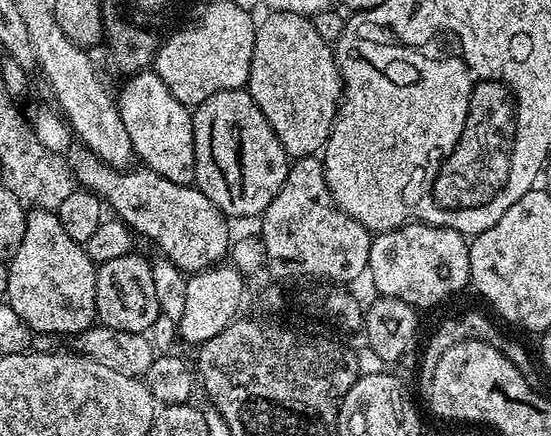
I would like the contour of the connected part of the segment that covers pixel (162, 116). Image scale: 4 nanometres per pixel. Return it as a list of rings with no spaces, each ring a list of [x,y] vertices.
[[[155,71],[136,73],[129,76],[123,84],[120,97],[118,93],[115,102],[122,115],[122,123],[126,123],[126,132],[130,135],[130,143],[137,158],[147,168],[170,179],[170,183],[192,185],[196,179],[196,164],[194,127],[189,106],[170,95],[166,83],[162,83]]]

